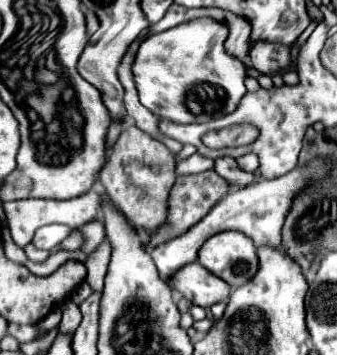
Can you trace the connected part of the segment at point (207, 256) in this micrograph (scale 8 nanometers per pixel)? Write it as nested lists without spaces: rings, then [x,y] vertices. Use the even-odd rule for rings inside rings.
[[[225,231],[205,241],[199,249],[199,263],[233,289],[253,279],[259,269],[259,257],[253,241],[237,231]]]

